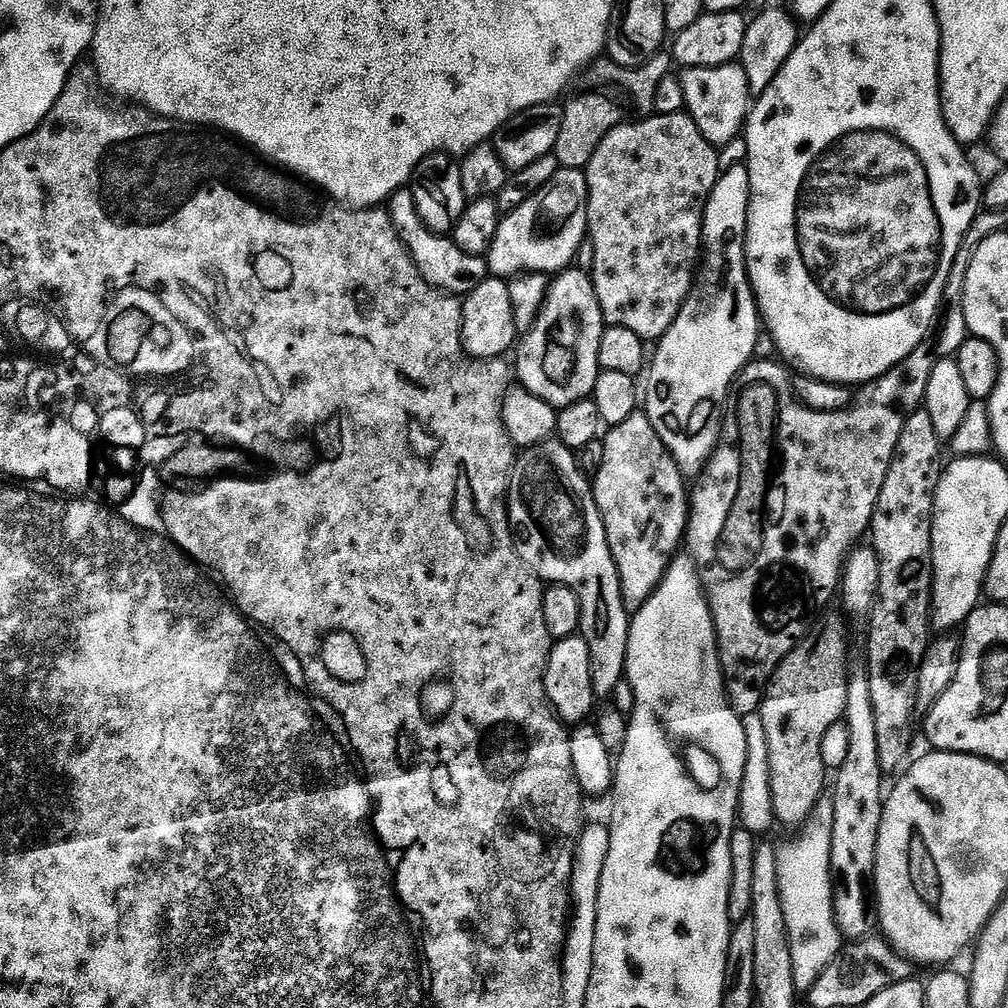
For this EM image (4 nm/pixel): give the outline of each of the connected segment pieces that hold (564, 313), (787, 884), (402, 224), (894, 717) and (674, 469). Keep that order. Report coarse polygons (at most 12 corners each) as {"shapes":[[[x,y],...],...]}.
{"shapes":[[[587,271],[551,281],[515,378],[557,410],[589,399],[605,327]],[[831,799],[779,845],[778,890],[796,991],[840,952]],[[411,187],[386,211],[431,288],[467,294],[489,279],[466,254],[418,218]],[[911,412],[870,525],[866,675],[880,763],[930,645],[942,443]],[[647,415],[609,427],[596,505],[624,607],[686,532],[686,476]]]}

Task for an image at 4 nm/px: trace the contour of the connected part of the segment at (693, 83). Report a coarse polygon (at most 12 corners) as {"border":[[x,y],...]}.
{"border":[[739,63],[684,68],[686,111],[712,144],[750,111]]}

